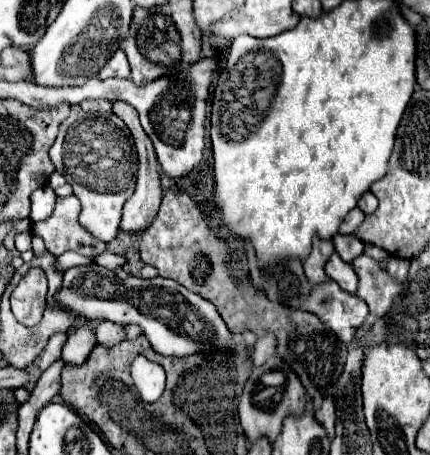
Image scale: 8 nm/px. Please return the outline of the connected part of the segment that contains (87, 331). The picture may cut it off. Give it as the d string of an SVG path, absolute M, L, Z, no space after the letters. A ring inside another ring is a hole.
M78 327L68 335L68 341L66 341L64 351L62 351L62 361L66 365L80 367L86 363L94 345L96 345L94 331L90 327Z

